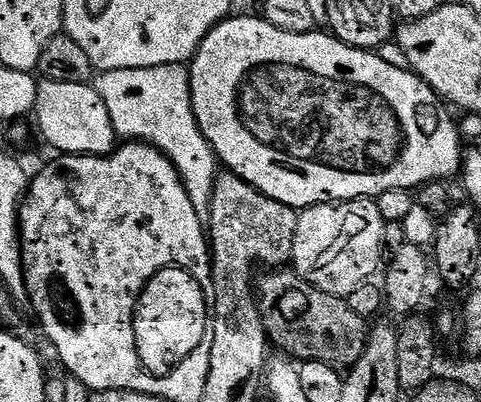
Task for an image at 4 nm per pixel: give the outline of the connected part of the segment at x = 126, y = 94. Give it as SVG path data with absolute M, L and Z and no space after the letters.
M167 64L155 68L106 70L96 75L95 85L103 104L107 104L114 132L122 139L148 142L156 150L162 150L185 181L191 204L195 204L198 212L208 211L213 203L219 163L217 153L195 120L188 69L181 64Z

